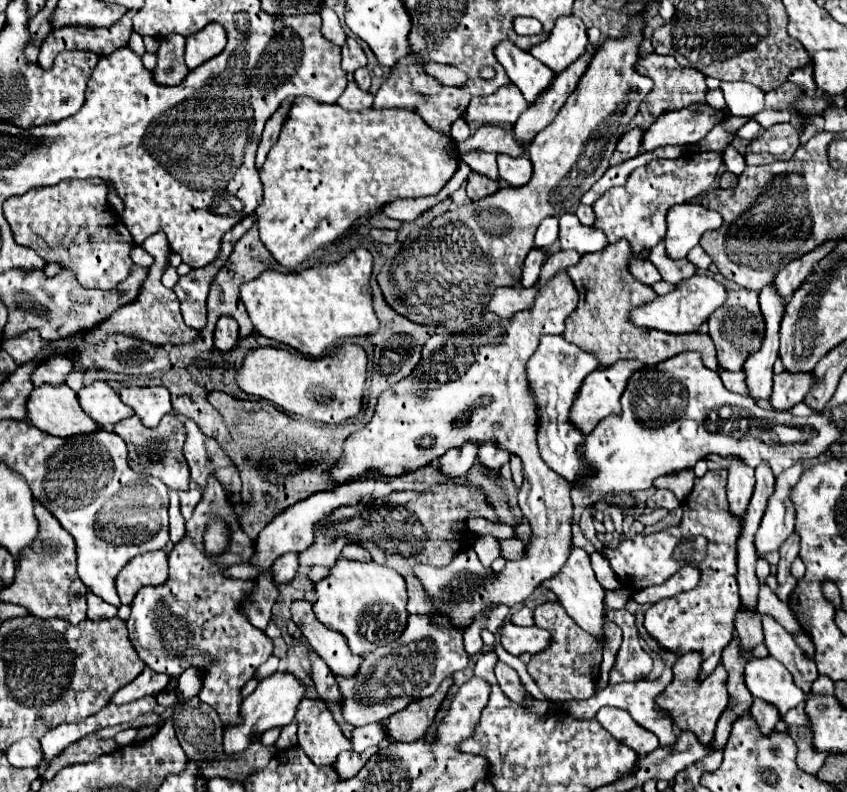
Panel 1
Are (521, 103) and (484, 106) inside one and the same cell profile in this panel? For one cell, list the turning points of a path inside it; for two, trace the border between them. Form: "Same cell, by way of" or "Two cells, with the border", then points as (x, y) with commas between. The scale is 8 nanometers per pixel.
Same cell, by way of (491, 109)

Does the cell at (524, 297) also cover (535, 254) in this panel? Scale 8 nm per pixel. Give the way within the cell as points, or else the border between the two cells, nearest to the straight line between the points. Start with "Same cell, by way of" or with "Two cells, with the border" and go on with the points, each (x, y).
Two cells, with the border (519, 284), (525, 288), (533, 287), (538, 282), (544, 263)

